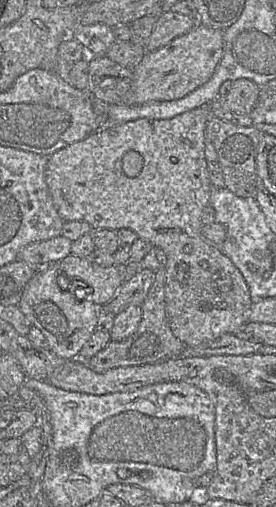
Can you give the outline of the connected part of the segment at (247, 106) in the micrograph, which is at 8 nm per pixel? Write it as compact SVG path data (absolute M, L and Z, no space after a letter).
M240 78L233 81L226 97L218 96L216 100L233 113L250 115L257 103L259 91L260 86L252 80Z

